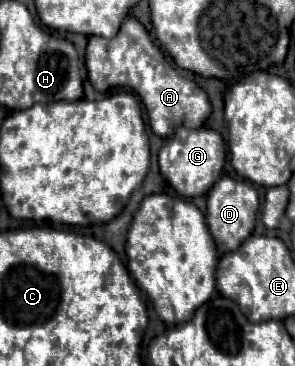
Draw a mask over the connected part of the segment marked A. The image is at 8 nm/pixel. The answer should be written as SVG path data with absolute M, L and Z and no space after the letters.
M125 18L115 38L90 36L85 53L88 78L97 92L109 93L113 87L131 88L139 94L147 108L151 130L157 136L169 138L173 130L183 124L187 128L201 128L211 114L209 98L193 80L183 78L167 60L159 46L153 44L149 32L135 18Z

